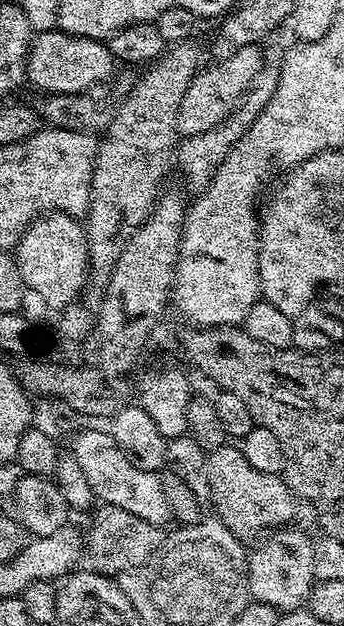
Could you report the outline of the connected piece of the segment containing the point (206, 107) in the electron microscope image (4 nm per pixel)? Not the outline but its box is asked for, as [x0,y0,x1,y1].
[177,45,263,137]

